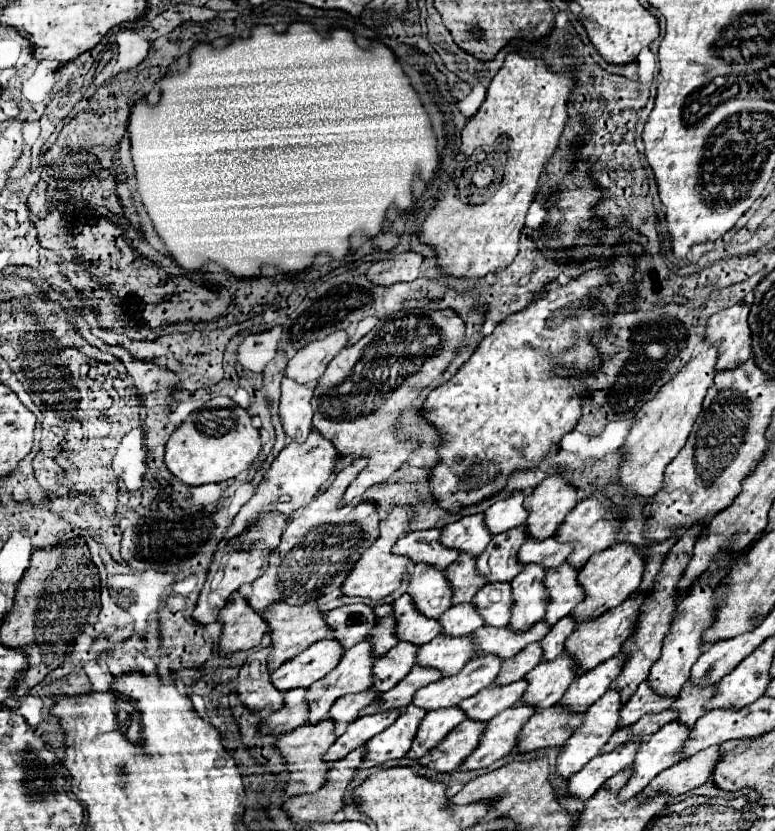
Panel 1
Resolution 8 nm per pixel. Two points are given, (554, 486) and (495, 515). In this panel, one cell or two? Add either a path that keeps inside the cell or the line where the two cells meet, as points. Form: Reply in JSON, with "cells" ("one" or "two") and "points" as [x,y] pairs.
{"cells":"two","points":[[524,525],[525,521],[527,521],[527,517],[529,516],[529,512],[527,511],[527,509],[525,509],[524,506],[526,494]]}

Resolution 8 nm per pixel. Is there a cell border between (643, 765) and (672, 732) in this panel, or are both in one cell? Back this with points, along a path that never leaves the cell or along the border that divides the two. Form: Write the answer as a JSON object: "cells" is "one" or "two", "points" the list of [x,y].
{"cells":"one","points":[[660,751]]}

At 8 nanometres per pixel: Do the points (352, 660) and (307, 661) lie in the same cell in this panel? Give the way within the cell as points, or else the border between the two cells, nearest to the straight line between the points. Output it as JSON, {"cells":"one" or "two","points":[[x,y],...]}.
{"cells":"two","points":[[307,689],[319,679],[325,678],[325,675],[328,675],[337,667],[341,662],[341,657],[345,654],[345,650]]}

